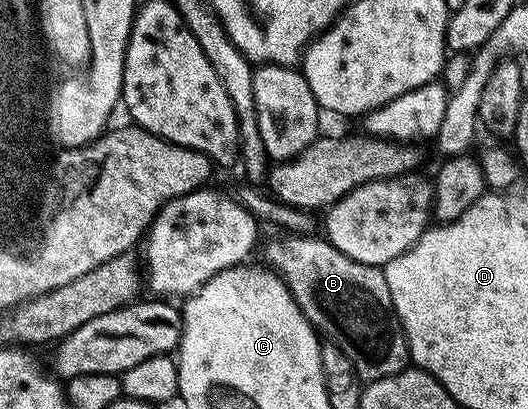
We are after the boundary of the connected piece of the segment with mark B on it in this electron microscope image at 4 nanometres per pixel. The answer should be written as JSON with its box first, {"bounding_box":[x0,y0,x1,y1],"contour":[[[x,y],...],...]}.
{"bounding_box":[265,234,410,381],"contour":[[[285,234],[282,240],[273,240],[265,248],[268,267],[278,273],[295,302],[303,310],[309,323],[317,329],[326,341],[335,343],[355,366],[362,381],[387,378],[405,371],[410,363],[409,346],[404,328],[392,304],[391,293],[387,286],[384,271],[378,265],[355,262],[355,258],[347,258],[330,244],[328,239],[315,240],[312,235]]]}

